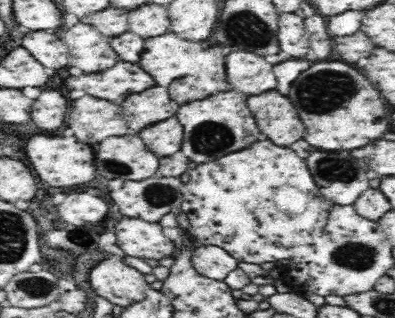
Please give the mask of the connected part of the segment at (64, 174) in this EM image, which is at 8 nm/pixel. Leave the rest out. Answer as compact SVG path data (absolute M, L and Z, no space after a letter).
M34 135L26 143L26 157L34 171L40 175L42 181L50 183L52 187L70 187L90 183L96 177L94 167L94 151L90 145L80 143L76 137L46 137Z

